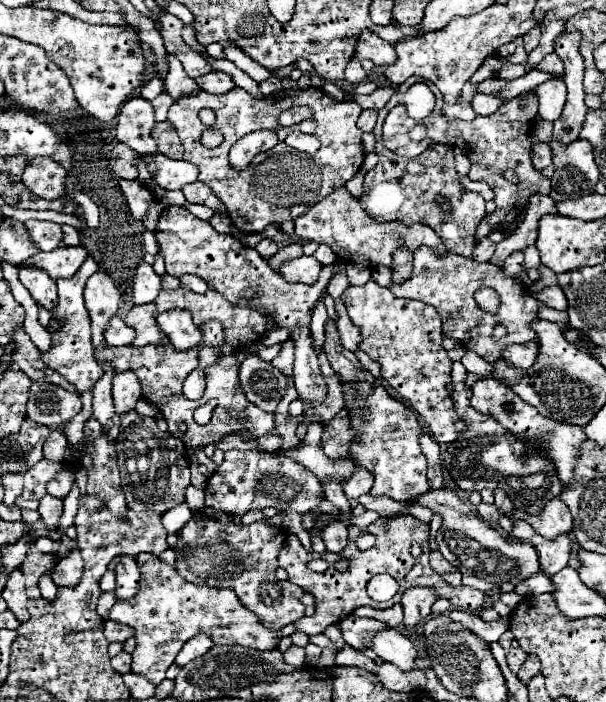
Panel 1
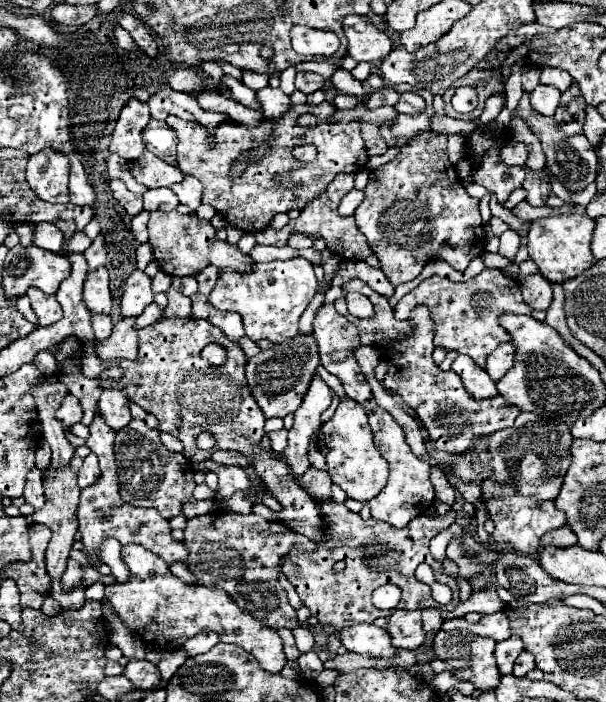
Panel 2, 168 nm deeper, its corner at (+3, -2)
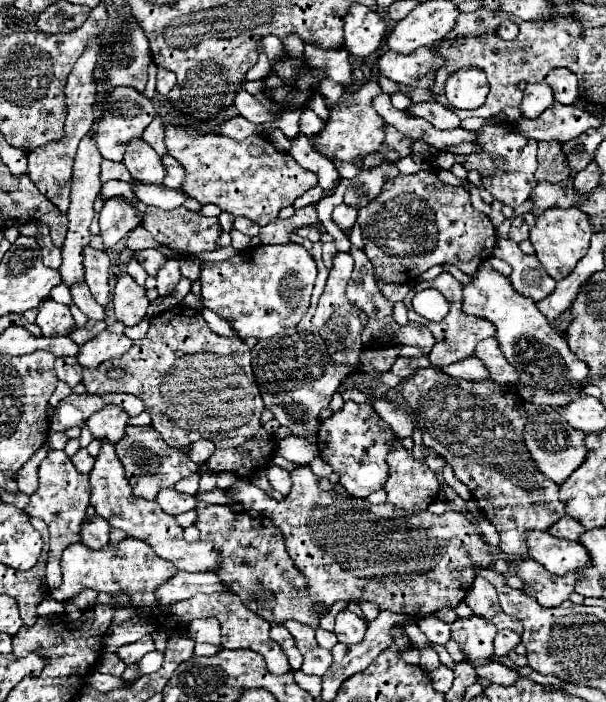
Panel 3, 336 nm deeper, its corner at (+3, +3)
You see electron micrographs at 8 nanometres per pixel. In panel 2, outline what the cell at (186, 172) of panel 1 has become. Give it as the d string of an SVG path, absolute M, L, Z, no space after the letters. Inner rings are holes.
M145 151L133 163L131 175L145 187L173 187L175 183L185 179L185 173L177 165L167 165L151 151Z

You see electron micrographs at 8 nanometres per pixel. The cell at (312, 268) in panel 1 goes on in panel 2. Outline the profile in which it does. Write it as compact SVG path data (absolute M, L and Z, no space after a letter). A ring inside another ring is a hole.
M295 257L289 261L273 261L273 263L255 263L251 273L239 275L237 271L219 271L219 281L209 295L211 305L221 311L235 311L243 317L245 335L251 341L269 339L275 343L285 343L295 337L299 331L299 317L311 303L317 293L317 279L313 273L313 265Z

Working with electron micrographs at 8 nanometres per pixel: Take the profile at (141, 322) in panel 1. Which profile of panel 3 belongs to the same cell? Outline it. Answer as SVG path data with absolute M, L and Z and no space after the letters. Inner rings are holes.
M113 322L111 326L107 326L99 336L95 336L93 340L89 340L87 344L81 346L81 350L77 354L77 362L83 368L97 368L107 360L123 356L133 344L123 334L123 328L125 326L121 322Z

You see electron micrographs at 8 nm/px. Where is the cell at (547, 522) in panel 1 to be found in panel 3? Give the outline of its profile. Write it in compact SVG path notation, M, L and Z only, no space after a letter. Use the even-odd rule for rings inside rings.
M421 368L411 378L403 380L403 398L415 414L415 426L423 432L423 444L453 466L455 478L471 490L481 514L497 528L501 538L499 548L511 556L527 556L527 532L549 530L549 526L565 516L565 510L559 500L559 486L541 474L523 442L527 412L517 386L495 384L491 378L485 378L483 382L467 382L451 378L435 368Z

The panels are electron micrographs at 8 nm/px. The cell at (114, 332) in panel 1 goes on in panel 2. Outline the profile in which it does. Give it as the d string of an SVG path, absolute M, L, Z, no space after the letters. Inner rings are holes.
M91 315L91 323L93 323L93 331L95 331L95 339L97 343L101 343L101 339L109 339L111 337L111 329L113 329L113 321L109 315Z

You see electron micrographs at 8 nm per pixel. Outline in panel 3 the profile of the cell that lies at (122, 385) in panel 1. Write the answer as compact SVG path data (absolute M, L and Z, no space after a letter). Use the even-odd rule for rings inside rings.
M107 406L87 420L87 428L95 440L109 440L111 444L117 444L125 434L127 418L129 416L123 414L119 406Z

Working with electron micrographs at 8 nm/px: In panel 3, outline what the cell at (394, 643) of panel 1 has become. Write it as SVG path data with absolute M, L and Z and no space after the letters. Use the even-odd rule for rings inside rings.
M343 610L335 616L335 636L343 644L357 644L363 640L367 622L355 616L351 610Z

